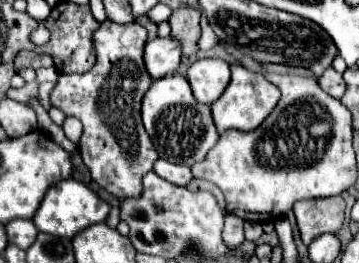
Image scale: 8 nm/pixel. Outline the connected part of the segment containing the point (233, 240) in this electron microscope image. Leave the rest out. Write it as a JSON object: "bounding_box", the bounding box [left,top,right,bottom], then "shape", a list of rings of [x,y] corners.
{"bounding_box":[222,213,244,247],"shape":[[[226,213],[226,221],[224,221],[224,229],[222,229],[222,239],[228,247],[238,247],[244,241],[244,231],[242,231],[244,221],[238,219],[232,213]]]}

